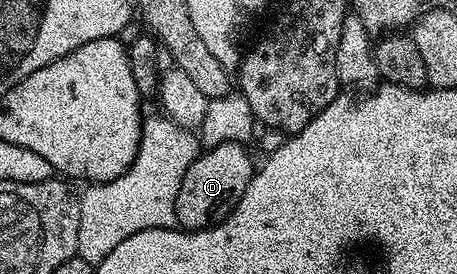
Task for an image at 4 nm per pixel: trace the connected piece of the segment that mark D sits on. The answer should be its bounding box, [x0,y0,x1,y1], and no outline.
[175,142,257,232]

